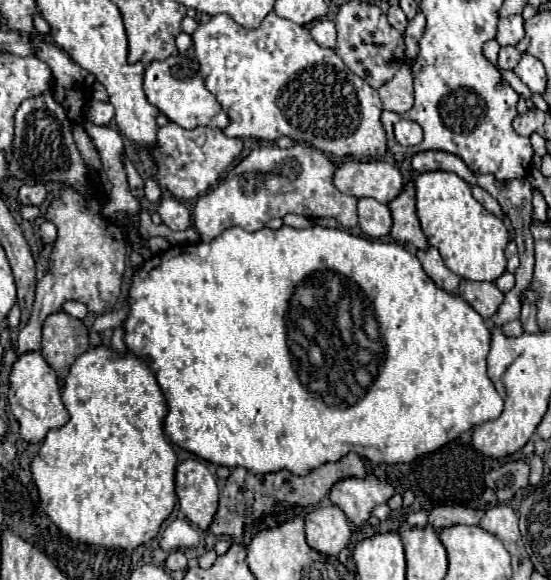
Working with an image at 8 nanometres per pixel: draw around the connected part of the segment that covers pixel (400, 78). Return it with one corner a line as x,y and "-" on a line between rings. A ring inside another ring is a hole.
402,64
392,80
380,86
380,98
384,110
390,112
408,112
414,104
414,88
412,88
412,72
408,64

